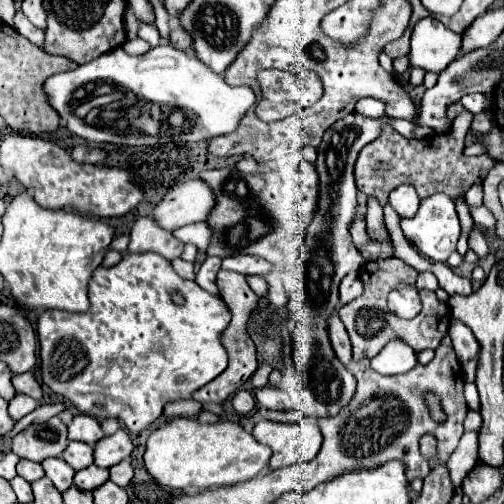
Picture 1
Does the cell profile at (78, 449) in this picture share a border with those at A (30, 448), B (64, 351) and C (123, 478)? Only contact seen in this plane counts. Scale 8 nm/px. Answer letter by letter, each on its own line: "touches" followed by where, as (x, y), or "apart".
A: touches (64, 448)
B: apart
C: apart

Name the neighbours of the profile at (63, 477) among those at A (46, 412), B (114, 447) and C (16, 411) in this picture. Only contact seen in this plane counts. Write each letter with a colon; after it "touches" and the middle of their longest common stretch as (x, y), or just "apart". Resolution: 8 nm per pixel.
A: apart
B: apart
C: apart

